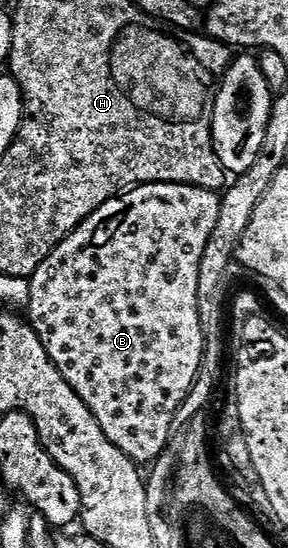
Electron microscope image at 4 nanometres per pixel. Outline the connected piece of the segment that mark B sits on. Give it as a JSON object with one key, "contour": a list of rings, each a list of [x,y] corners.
{"contour":[[[141,184],[133,186],[120,195],[108,200],[94,214],[84,219],[64,241],[52,251],[34,270],[28,280],[30,298],[26,305],[26,319],[38,334],[42,346],[50,354],[54,366],[70,382],[72,389],[86,402],[90,414],[98,418],[98,426],[102,426],[102,434],[122,450],[137,466],[148,466],[167,450],[168,440],[173,434],[174,414],[178,414],[178,406],[186,402],[190,390],[200,373],[200,364],[204,360],[204,335],[202,322],[198,318],[198,266],[202,266],[202,253],[206,250],[206,242],[210,242],[210,233],[218,223],[220,196],[215,192],[199,188],[193,184]]]}

